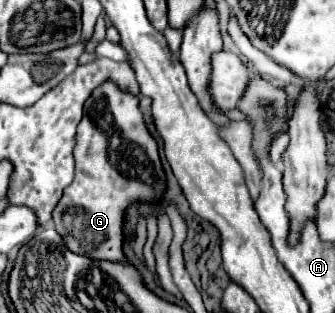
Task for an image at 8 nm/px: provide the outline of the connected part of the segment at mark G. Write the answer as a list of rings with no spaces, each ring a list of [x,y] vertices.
[[[116,84],[96,88],[84,104],[84,118],[78,124],[76,140],[76,176],[52,212],[56,232],[76,254],[122,262],[122,216],[126,206],[140,200],[160,202],[166,192],[158,146],[142,120],[138,98],[120,92]]]

